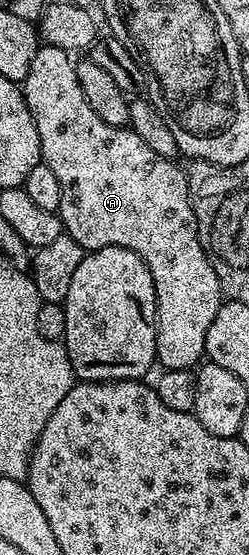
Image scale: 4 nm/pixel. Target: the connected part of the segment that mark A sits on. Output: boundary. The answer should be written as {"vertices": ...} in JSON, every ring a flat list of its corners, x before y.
{"vertices":[[41,44,30,72,22,83,24,99,38,128,40,156,62,184,62,204,58,211,61,227,85,252,107,246,130,248,150,268,156,293,156,360,164,370,192,370,205,357,204,345,210,323,222,304,220,278,213,260,200,243,195,213,192,211,188,176,171,158,158,156,128,126,106,124,98,112,86,104,82,84,78,84,76,62,69,51]]}

